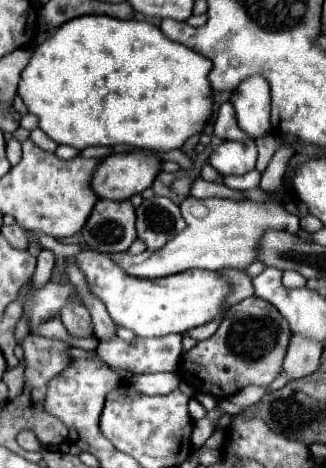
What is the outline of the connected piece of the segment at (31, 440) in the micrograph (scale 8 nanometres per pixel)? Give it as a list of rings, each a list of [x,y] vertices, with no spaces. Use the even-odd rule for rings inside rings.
[[[28,430],[21,431],[17,436],[18,444],[27,451],[40,451],[40,442],[33,432]]]

